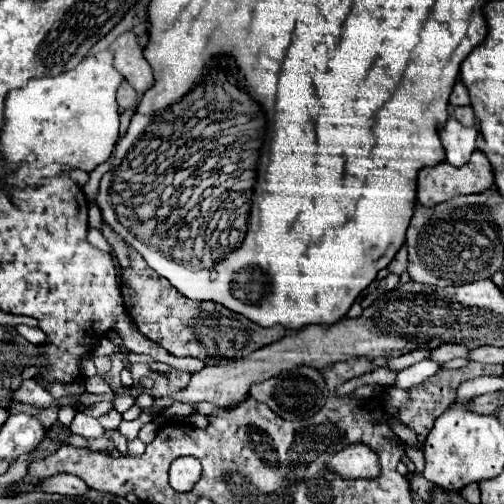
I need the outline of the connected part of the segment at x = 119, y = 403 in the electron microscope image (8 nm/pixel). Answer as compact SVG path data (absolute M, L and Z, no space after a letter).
M119 386L119 388L113 390L113 394L115 394L115 396L113 396L113 406L115 406L115 410L121 412L121 414L135 404L135 396L133 396L129 390L131 390L129 386Z

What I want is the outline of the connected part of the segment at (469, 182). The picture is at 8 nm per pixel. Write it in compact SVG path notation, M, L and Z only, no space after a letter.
M475 150L471 154L471 160L461 168L451 166L449 162L439 162L437 166L429 166L429 168L419 170L417 200L423 206L435 206L435 204L439 204L447 198L453 198L455 194L473 194L473 192L479 192L479 190L489 190L493 186L493 182L495 182L495 176L493 176L491 162L487 160L487 156L481 150Z

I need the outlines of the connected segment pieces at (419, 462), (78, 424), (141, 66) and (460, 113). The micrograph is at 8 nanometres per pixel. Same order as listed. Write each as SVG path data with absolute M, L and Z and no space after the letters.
M403 442L403 447L405 448L406 455L416 466L414 474L417 475L422 473L425 467L423 451L421 449L411 447L405 442Z
M77 412L71 422L71 432L85 436L85 438L101 438L105 434L105 428L99 424L97 418L85 416L83 412Z
M125 32L111 44L111 50L113 48L115 48L113 62L115 68L139 94L145 94L145 90L149 90L155 84L155 78L151 66L143 56L143 48L139 46L137 36L133 32Z
M459 106L453 110L453 116L463 124L463 126L475 126L475 112L471 106Z

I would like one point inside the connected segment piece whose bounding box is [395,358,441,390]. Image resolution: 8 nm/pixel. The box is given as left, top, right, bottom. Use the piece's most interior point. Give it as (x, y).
(413, 376)

